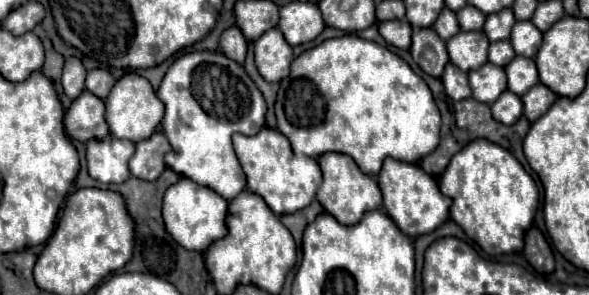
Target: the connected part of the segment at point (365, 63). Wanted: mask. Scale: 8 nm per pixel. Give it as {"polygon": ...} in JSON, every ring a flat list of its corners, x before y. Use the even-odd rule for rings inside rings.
{"polygon":[[343,35,343,37,327,39,321,45,301,53,291,65,290,77,281,81,274,110,277,123,279,123,277,129,291,141,291,147,295,153,307,155,307,157,319,157,321,153,327,153,327,151,345,153,357,161,363,173,369,173,369,175,379,173,385,157,393,157,405,163,421,161,421,157,429,155,437,147,439,129,441,129,441,115,437,111,437,105,433,101,433,95,427,83,399,55,395,55,393,51,389,51,387,47,375,41,367,41,357,35],[297,77,311,79,319,87,321,95,326,100,325,117,315,127,295,127,285,117,285,91]]}

